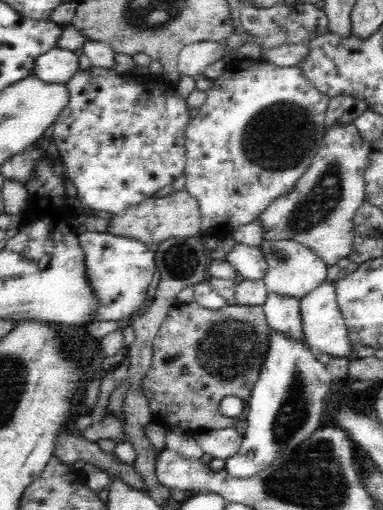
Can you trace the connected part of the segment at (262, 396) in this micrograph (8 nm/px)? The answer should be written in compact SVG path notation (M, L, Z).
M270 329L267 355L263 359L259 379L254 383L250 400L246 403L247 429L238 452L225 461L226 474L236 479L252 478L260 471L266 470L266 467L270 467L276 458L296 450L301 442L310 438L314 431L322 428L320 424L325 409L324 400L326 394L330 392L332 380L327 368L310 353L304 342L299 343L297 339L291 339L288 335Z

